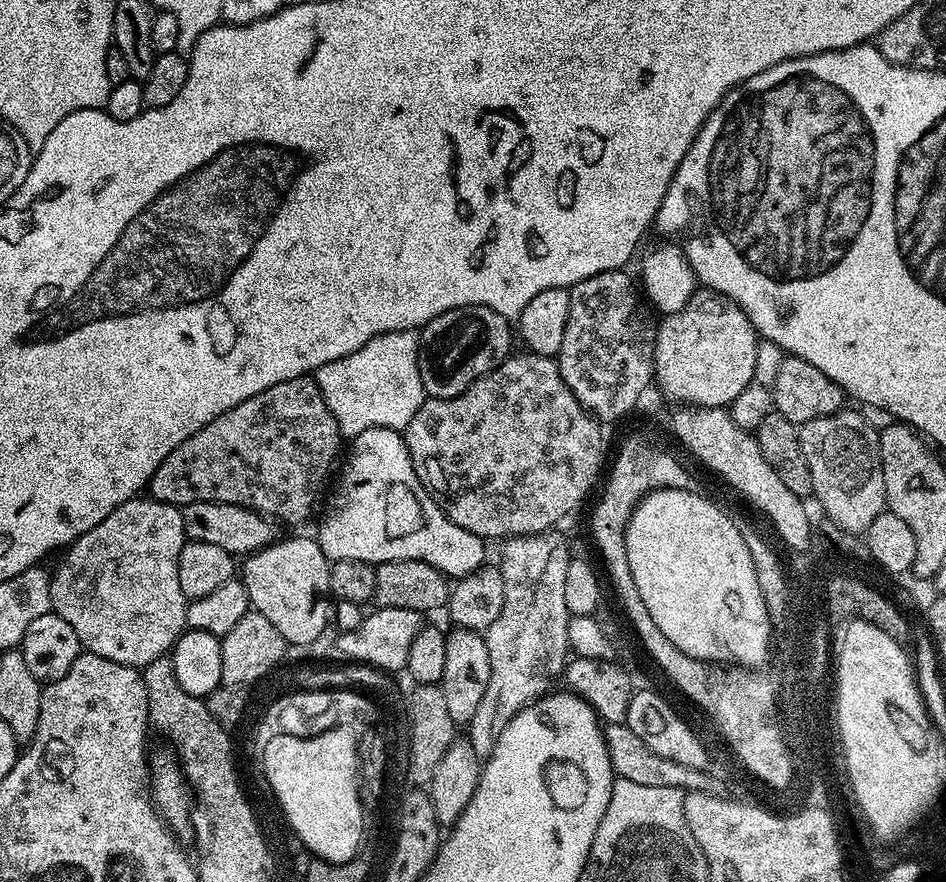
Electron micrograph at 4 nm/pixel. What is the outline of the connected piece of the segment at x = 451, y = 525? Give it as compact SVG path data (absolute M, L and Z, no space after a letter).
M395 428L362 430L343 457L340 485L324 516L318 539L329 561L361 560L373 566L391 560L421 560L449 578L468 576L485 563L485 541L462 530L436 505L416 476L403 435Z

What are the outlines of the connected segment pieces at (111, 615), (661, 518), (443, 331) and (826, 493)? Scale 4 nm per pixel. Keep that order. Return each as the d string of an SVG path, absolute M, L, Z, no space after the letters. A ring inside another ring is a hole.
M133 498L122 502L113 512L106 514L106 518L102 518L102 522L98 522L98 526L86 530L86 534L82 534L74 543L68 545L66 551L61 555L65 556L61 558L60 565L56 569L53 567L50 572L52 578L50 602L52 603L52 611L66 620L67 625L74 630L81 645L87 651L98 654L102 658L110 658L110 662L118 662L142 670L159 656L168 656L176 644L176 639L186 631L186 610L189 600L182 594L182 585L178 582L178 554L182 554L182 546L186 543L180 508L175 504L158 502L151 498L140 499Z
M658 488L639 497L624 531L628 573L638 586L642 606L678 650L714 664L761 669L769 663L774 637L749 541L714 501L700 495L699 491Z
M462 306L438 314L419 329L418 370L425 393L431 399L445 400L462 394L478 378L492 372L513 355L514 328L509 317L486 306Z
M850 408L832 415L811 419L799 425L799 446L810 469L812 493L816 502L824 502L830 512L838 510L840 500L864 504L864 510L882 512L885 509L885 482L882 477L880 436L860 413ZM844 496L850 496L846 500ZM870 504L870 506L866 506Z

